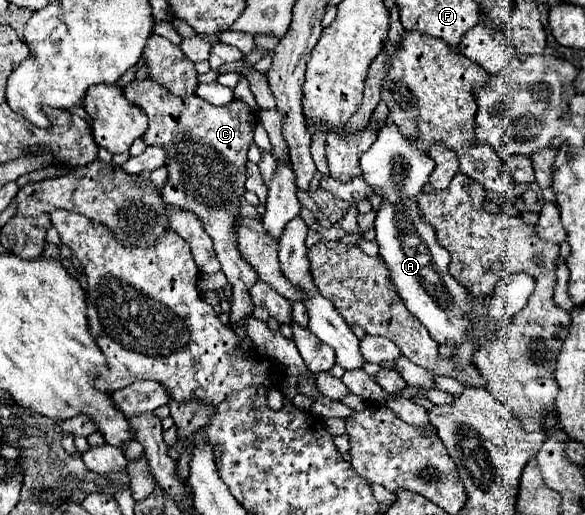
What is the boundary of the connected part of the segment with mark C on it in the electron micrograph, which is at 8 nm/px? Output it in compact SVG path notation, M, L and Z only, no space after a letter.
M151 78L133 80L123 88L123 94L149 116L149 128L143 134L145 144L163 146L169 154L169 182L161 190L163 200L195 212L205 224L205 232L215 242L215 254L221 262L221 270L233 288L229 326L239 338L237 348L243 354L257 352L255 342L245 330L245 320L253 314L249 288L257 282L257 276L255 270L239 256L237 236L233 230L239 214L239 198L245 194L245 162L249 144L253 142L253 126L257 124L257 116L239 100L219 108L199 96L175 96Z

